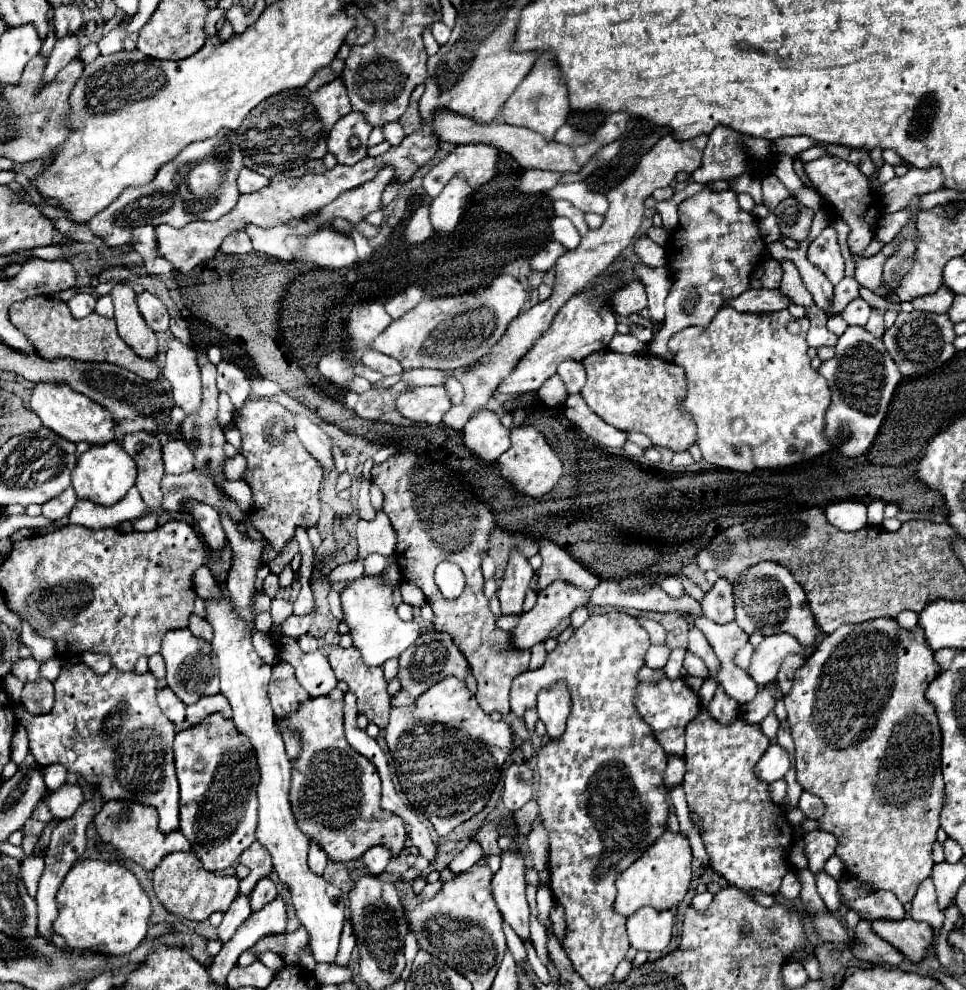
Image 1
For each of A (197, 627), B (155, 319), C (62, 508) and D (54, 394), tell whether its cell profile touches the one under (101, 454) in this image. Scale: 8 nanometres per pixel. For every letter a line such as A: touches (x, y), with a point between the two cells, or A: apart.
A: apart
B: apart
C: touches (74, 491)
D: touches (102, 444)

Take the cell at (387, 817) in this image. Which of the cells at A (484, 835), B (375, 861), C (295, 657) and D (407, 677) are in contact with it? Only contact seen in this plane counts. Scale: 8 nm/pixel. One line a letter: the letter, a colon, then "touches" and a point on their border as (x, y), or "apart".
A: apart
B: touches (381, 845)
C: touches (319, 696)
D: apart

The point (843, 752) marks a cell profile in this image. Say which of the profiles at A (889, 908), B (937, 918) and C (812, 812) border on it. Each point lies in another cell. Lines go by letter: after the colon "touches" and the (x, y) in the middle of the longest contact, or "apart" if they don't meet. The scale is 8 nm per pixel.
A: touches (892, 892)
B: touches (918, 887)
C: touches (820, 798)

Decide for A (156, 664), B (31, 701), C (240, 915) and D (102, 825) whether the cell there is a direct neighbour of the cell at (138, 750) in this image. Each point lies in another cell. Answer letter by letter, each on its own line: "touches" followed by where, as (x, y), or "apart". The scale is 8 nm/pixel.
A: touches (153, 674)
B: touches (42, 713)
C: apart
D: touches (145, 805)

